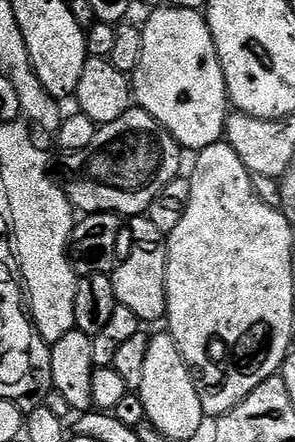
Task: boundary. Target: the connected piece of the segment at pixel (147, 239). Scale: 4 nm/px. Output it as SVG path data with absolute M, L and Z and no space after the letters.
M148 214L134 215L128 220L127 231L133 234L137 244L129 251L129 256L122 258L117 264L117 270L111 278L115 297L118 304L132 309L135 317L141 319L142 324L149 325L156 319L165 319L167 297L165 296L165 282L167 281L167 261L169 260L169 244L167 237L149 220Z

